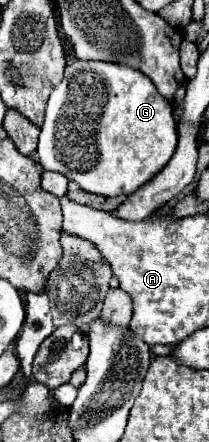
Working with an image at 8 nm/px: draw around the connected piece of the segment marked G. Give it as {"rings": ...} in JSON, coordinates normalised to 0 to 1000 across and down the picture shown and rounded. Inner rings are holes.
{"rings":[[[354,136],[316,149],[306,176],[249,204],[220,240],[220,267],[182,317],[182,367],[211,385],[287,389],[364,412],[392,430],[469,443],[622,443],[727,398],[746,398],[823,357],[852,299],[823,240],[775,222],[708,172],[679,163],[536,145],[536,140],[383,140]]]}

